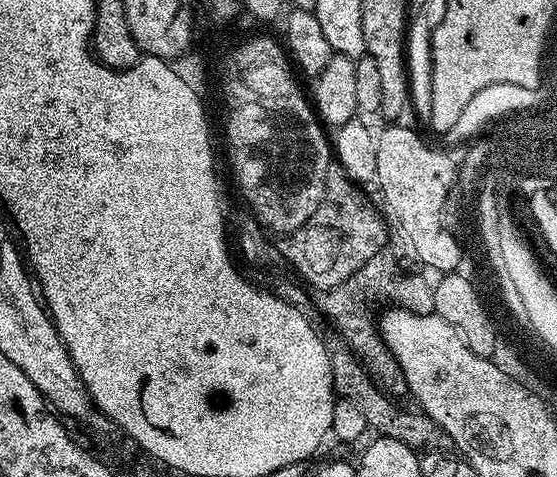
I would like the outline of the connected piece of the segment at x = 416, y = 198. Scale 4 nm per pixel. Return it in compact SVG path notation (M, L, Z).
M387 125L387 128L377 135L377 190L383 195L385 205L394 212L394 220L401 225L406 240L413 247L413 253L423 263L424 268L439 271L438 273L455 273L460 270L459 262L465 258L464 248L452 234L443 230L446 199L453 195L457 183L457 168L449 161L446 150L438 151L430 147L415 131L410 131L403 125Z

